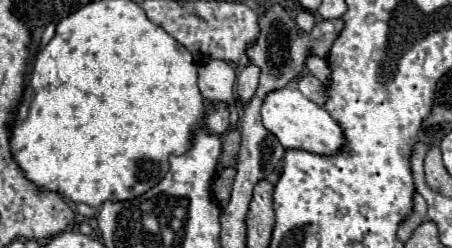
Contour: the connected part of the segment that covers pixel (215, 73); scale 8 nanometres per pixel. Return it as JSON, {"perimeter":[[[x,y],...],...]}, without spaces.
{"perimeter":[[[212,60],[204,66],[200,66],[198,74],[198,88],[202,92],[204,86],[205,99],[213,102],[226,102],[230,110],[230,124],[236,127],[239,121],[236,96],[234,96],[234,82],[236,82],[236,70],[224,62],[224,60]]]}

